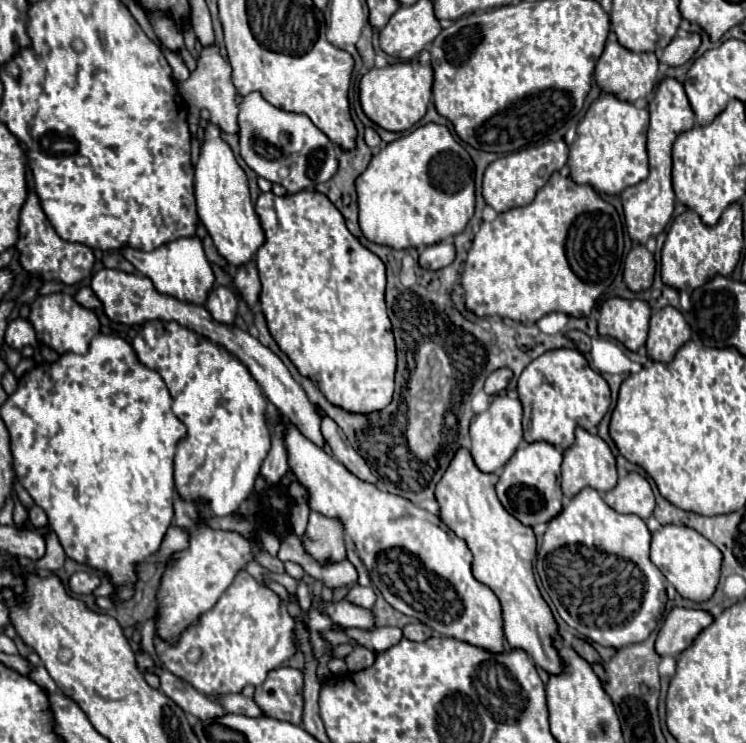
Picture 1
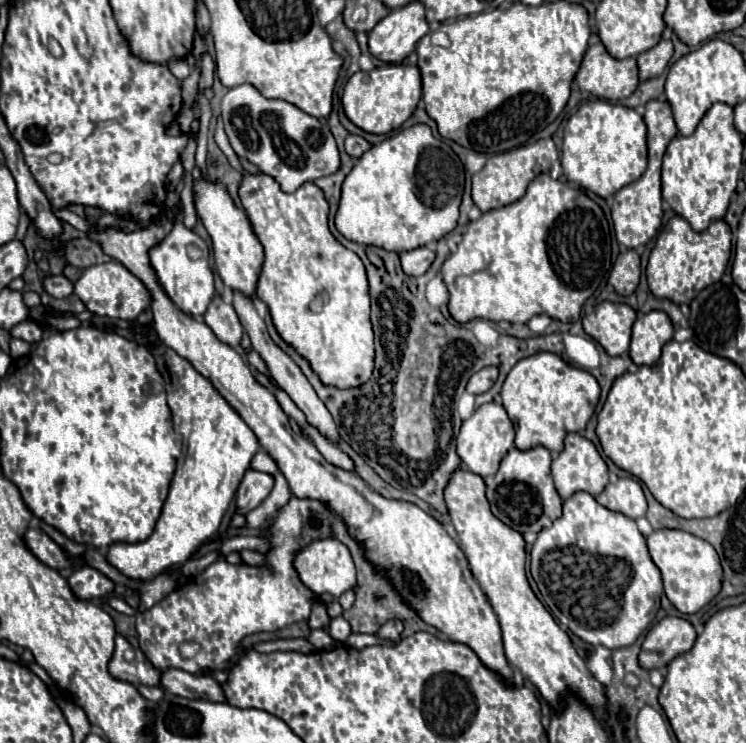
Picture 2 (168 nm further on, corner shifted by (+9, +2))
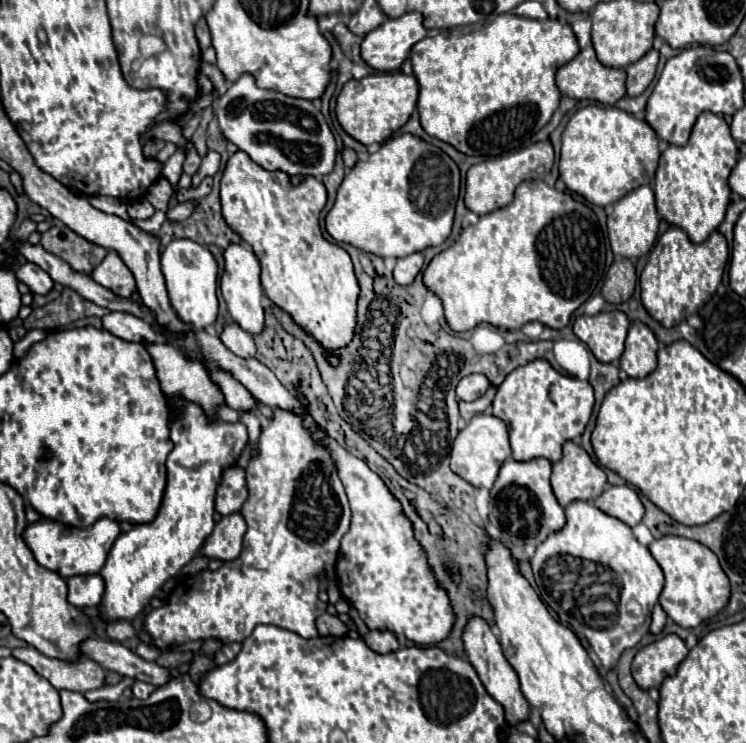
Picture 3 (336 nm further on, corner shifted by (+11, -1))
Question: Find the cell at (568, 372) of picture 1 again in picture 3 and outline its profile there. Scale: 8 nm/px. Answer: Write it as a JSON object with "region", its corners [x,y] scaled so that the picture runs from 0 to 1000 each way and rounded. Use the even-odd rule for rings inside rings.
{"region":[[[713,485],[705,493],[686,498],[670,517],[660,541],[662,560],[676,565],[681,573],[686,616],[694,622],[732,616],[740,624],[753,616],[753,598],[783,581],[794,546],[796,525],[791,514],[756,506],[732,485]]]}

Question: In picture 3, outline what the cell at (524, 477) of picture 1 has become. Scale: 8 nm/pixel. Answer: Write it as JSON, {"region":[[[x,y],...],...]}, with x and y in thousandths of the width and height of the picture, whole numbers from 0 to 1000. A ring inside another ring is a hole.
{"region":[[[681,616],[670,630],[670,638],[657,659],[657,703],[673,716],[673,724],[700,735],[721,735],[740,716],[756,711],[756,684],[748,678],[737,657],[737,633],[740,624],[732,616],[716,616],[710,622],[692,622]]]}

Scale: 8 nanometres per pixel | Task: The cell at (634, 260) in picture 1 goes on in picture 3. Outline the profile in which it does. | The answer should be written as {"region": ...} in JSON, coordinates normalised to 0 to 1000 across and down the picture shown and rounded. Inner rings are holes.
{"region":[[[826,347],[823,355],[815,361],[807,398],[818,409],[834,409],[839,406],[853,385],[853,363],[850,355],[839,347]]]}

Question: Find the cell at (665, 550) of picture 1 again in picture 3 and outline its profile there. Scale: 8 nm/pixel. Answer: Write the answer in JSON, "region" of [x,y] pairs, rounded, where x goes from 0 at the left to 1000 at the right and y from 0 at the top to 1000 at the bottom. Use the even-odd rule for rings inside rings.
{"region":[[[887,721],[871,732],[871,743],[893,775],[885,816],[909,843],[933,845],[938,837],[960,829],[976,813],[979,781],[952,738],[914,721]]]}

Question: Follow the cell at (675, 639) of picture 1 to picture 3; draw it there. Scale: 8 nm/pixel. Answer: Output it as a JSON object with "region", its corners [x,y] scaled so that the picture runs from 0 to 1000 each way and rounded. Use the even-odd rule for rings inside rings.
{"region":[[[895,853],[850,883],[847,910],[861,929],[882,926],[893,910],[906,907],[909,894],[920,886],[920,880],[920,867],[906,853]]]}

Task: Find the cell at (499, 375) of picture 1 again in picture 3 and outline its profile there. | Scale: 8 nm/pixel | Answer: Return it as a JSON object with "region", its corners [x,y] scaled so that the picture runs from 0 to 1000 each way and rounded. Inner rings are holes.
{"region":[[[630,503],[614,514],[611,533],[622,541],[633,541],[633,538],[643,536],[654,525],[654,520],[657,520],[657,514],[649,503]]]}

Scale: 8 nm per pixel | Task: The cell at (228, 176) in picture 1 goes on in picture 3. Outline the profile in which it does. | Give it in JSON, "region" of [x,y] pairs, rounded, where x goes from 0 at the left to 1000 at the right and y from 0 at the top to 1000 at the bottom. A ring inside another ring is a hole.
{"region":[[[311,328],[300,336],[300,369],[298,369],[298,398],[306,409],[306,420],[311,433],[316,433],[324,444],[343,452],[354,444],[354,415],[351,415],[351,382],[349,382],[349,355],[338,336],[327,336],[319,328]]]}

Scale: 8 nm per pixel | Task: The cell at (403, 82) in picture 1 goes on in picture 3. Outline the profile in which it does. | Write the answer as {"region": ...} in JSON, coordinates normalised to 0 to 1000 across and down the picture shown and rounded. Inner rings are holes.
{"region":[[[539,97],[496,100],[485,108],[469,108],[461,113],[450,135],[450,159],[456,170],[488,197],[520,188],[534,172],[539,172],[558,145],[560,110],[555,102]]]}

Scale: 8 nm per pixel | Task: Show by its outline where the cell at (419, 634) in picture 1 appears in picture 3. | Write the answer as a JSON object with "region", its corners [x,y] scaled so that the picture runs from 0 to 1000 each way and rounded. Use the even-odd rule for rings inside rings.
{"region":[[[499,848],[488,856],[488,864],[496,875],[507,878],[507,880],[523,880],[531,878],[536,872],[531,856],[525,851],[515,851],[515,848]]]}

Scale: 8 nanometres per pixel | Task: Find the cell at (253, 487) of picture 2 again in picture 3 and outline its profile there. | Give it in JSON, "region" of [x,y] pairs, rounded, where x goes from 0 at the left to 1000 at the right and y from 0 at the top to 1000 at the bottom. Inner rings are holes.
{"region":[[[319,689],[300,694],[295,703],[290,703],[284,719],[273,727],[268,738],[271,748],[290,751],[298,756],[319,751],[324,740],[327,716],[330,716],[330,703]]]}

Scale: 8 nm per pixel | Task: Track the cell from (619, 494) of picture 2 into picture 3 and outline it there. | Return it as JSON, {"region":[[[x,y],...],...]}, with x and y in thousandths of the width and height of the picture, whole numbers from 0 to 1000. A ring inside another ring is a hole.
{"region":[[[839,651],[836,654],[815,654],[794,678],[799,684],[804,684],[807,689],[812,689],[815,694],[828,697],[847,711],[863,694],[863,681],[861,681],[853,659]]]}

